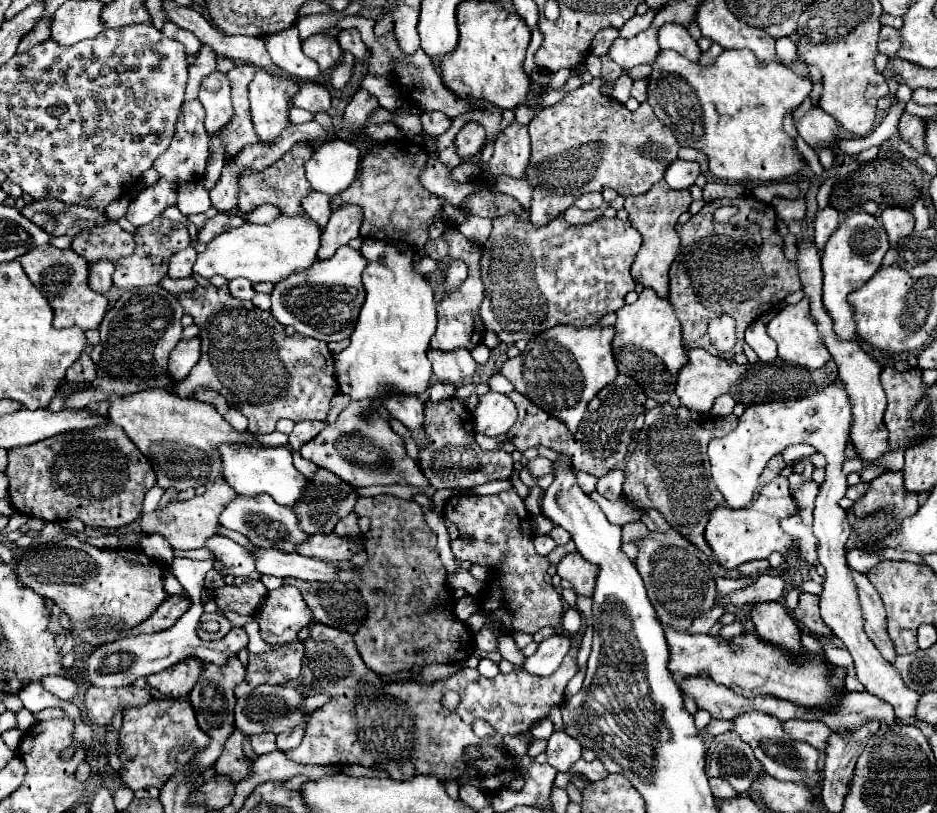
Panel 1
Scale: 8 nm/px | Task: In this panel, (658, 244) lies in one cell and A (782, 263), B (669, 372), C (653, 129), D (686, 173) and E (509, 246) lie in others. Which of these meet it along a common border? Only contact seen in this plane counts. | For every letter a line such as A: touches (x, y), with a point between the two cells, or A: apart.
A: touches (673, 259)
B: touches (655, 292)
C: touches (647, 191)
D: touches (672, 187)
E: touches (638, 250)

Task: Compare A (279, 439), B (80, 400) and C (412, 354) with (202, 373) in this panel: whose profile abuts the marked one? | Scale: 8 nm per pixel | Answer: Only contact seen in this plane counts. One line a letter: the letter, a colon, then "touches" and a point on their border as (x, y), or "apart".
A: touches (265, 433)
B: touches (181, 303)
C: touches (334, 373)

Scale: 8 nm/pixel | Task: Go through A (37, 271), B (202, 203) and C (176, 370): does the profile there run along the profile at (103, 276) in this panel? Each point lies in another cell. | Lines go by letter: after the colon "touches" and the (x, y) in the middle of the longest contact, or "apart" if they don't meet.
A: touches (89, 285)
B: apart
C: apart

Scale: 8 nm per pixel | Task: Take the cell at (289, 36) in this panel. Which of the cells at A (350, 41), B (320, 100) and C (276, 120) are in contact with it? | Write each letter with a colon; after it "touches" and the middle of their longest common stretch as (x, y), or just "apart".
A: apart
B: touches (305, 79)
C: touches (291, 76)

